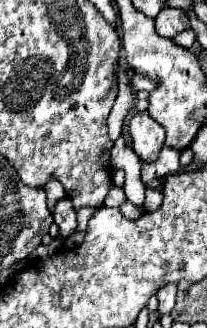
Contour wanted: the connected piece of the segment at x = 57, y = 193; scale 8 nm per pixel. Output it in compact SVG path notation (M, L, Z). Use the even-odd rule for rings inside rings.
M50 178L46 184L44 184L44 192L46 192L46 198L48 198L48 208L52 210L54 204L64 198L64 186L60 186L60 182L56 182L56 178Z

